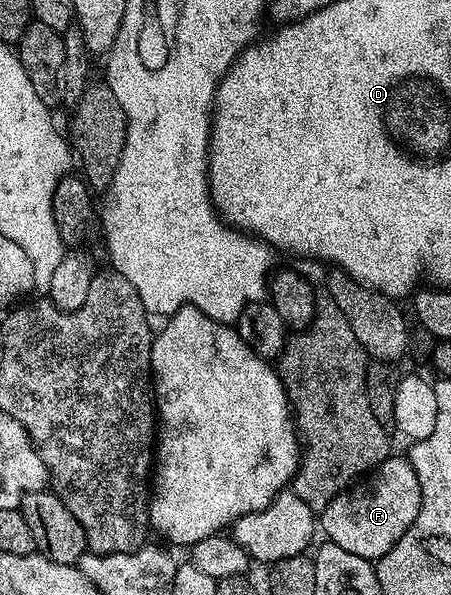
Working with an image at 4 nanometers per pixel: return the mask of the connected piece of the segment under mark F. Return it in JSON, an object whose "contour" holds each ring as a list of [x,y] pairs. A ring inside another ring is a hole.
{"contour":[[[392,455],[364,480],[337,495],[320,513],[318,523],[329,542],[358,557],[377,561],[411,527],[421,504],[419,478],[409,458]]]}

